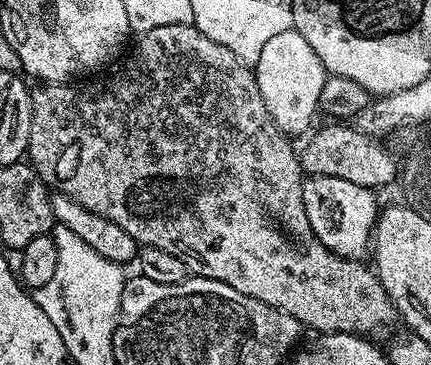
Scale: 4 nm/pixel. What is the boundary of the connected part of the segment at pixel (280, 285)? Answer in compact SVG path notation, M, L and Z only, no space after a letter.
M192 24L162 25L161 28L149 29L135 40L135 48L126 52L127 60L120 67L112 66L112 71L104 79L92 78L87 81L92 83L87 83L84 87L48 83L36 86L39 88L31 91L31 124L26 158L39 174L40 181L52 192L73 197L73 201L85 209L113 221L113 225L121 225L121 229L125 229L125 233L129 233L136 244L156 247L165 253L171 253L173 257L183 259L192 276L221 281L237 289L237 293L245 293L265 305L289 313L304 328L312 327L315 333L349 333L376 337L391 322L396 322L397 312L393 301L385 293L374 270L368 264L366 267L366 262L346 259L333 253L321 245L313 233L313 225L309 225L309 217L305 217L305 172L299 164L296 148L291 148L292 140L283 134L269 115L258 91L254 70L242 63L232 51L225 49L225 45L217 45L217 41L205 37L205 33L198 31Z

